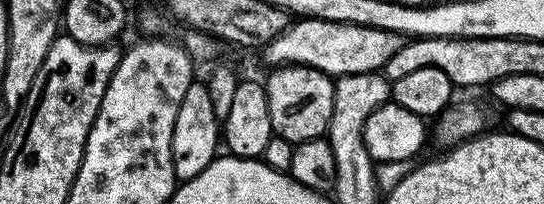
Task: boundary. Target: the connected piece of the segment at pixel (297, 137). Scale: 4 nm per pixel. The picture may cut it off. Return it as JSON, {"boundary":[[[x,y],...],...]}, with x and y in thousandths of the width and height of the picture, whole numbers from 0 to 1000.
{"boundary":[[[520,319],[498,358],[485,412],[506,657],[542,701],[594,667],[610,583],[614,397],[607,363],[564,319]]]}

